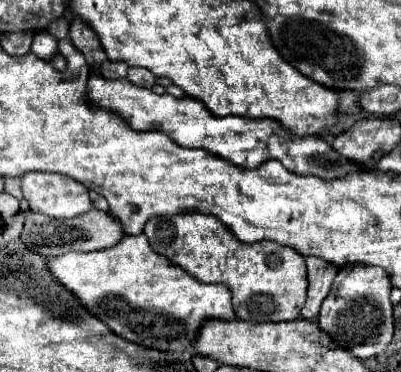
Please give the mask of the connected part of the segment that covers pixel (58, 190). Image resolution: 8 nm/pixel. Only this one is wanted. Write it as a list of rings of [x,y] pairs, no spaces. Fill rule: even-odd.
[[[30,171],[24,173],[20,181],[32,213],[42,213],[54,219],[72,219],[92,209],[88,189],[70,177]]]

